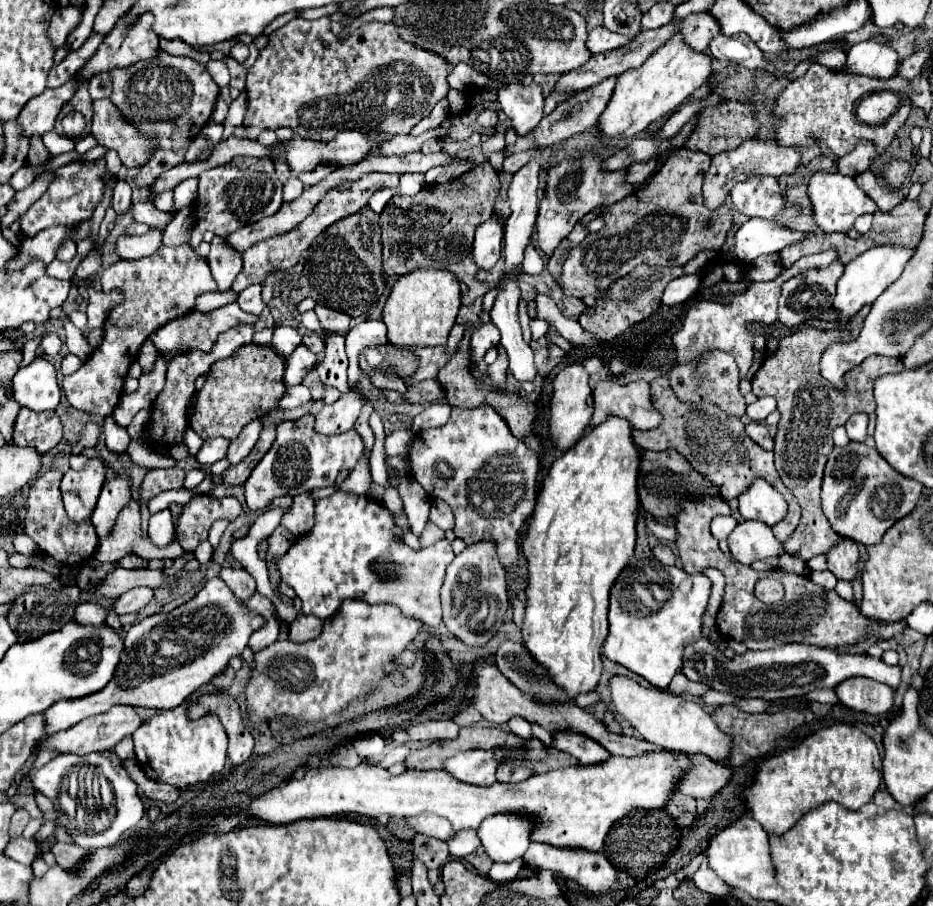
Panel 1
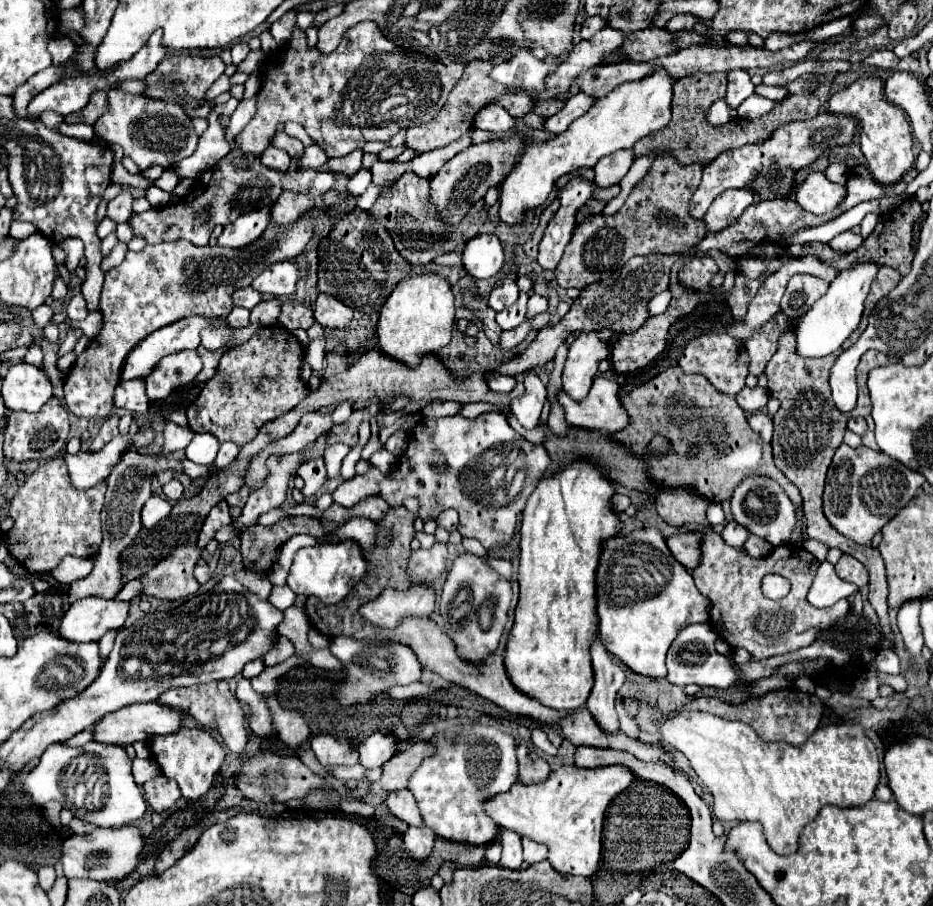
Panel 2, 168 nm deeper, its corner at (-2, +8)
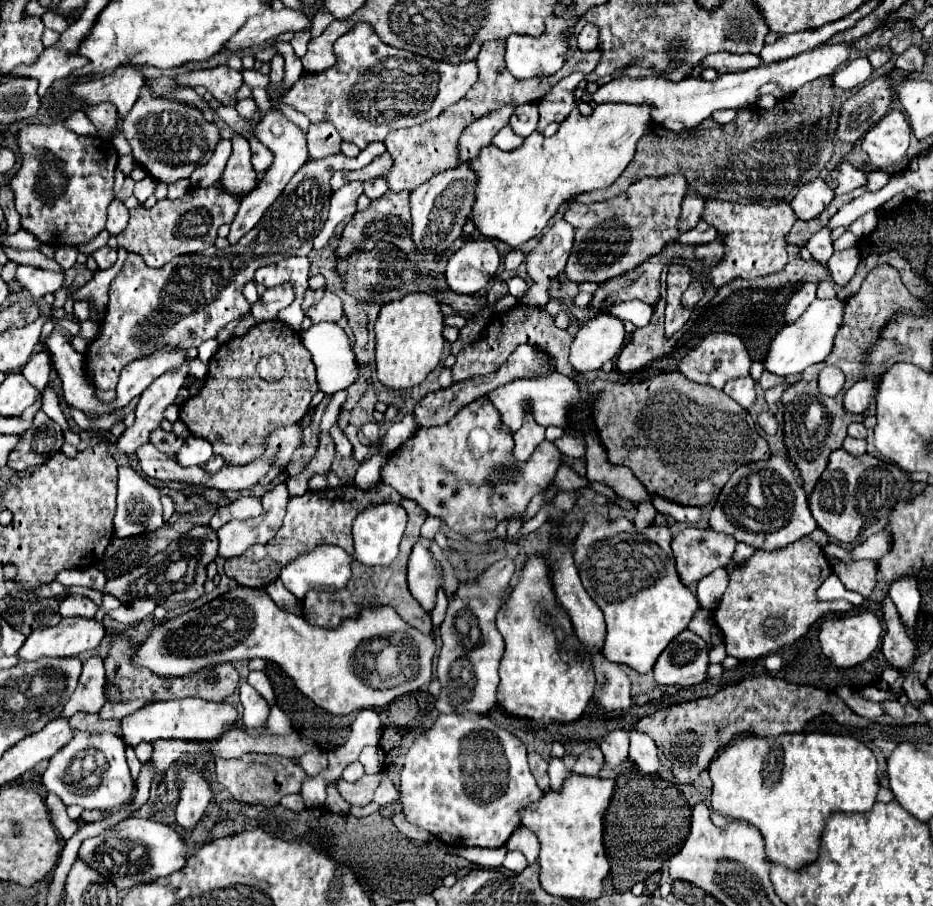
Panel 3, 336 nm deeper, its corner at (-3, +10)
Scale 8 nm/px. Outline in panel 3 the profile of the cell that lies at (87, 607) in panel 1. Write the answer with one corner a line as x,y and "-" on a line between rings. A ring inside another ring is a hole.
67,618
61,620
57,626
49,628
37,628
29,634
21,648
21,656
25,660
37,660
41,656
79,656
81,652
91,652
99,646
99,642
105,638
105,624
91,618

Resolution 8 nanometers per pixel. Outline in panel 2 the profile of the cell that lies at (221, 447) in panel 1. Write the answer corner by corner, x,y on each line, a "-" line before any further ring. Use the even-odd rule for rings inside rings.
196,434
192,438
192,442
186,446
186,458
194,464
204,464
204,466
210,466
216,458
216,452
218,452
218,446
220,442
210,436
210,434

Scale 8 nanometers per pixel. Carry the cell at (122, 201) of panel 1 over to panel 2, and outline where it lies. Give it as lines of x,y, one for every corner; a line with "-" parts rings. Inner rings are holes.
122,190
114,200
110,200
106,216
116,224
126,222
132,216
132,194
128,190

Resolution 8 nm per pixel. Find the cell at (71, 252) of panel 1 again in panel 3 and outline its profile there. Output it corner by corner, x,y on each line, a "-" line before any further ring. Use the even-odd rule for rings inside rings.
103,246
103,248
95,250
91,256
97,260
99,270
105,270
105,268
109,268
117,260
117,250
115,248
109,248
109,246

